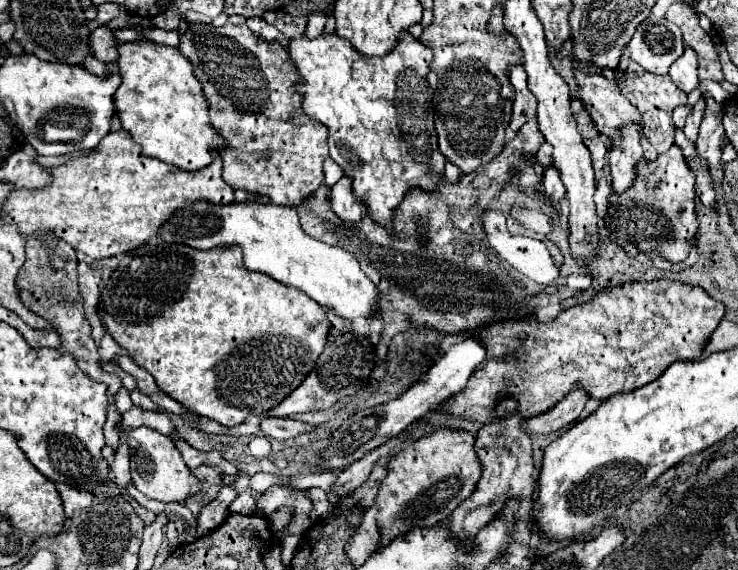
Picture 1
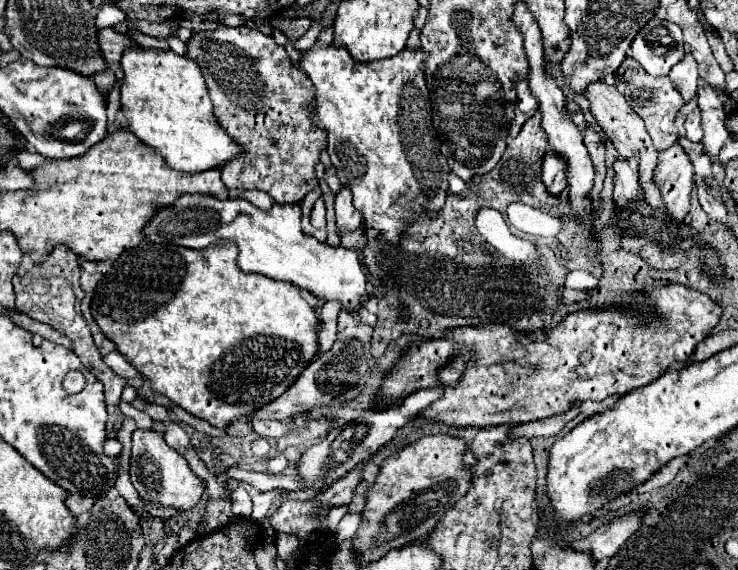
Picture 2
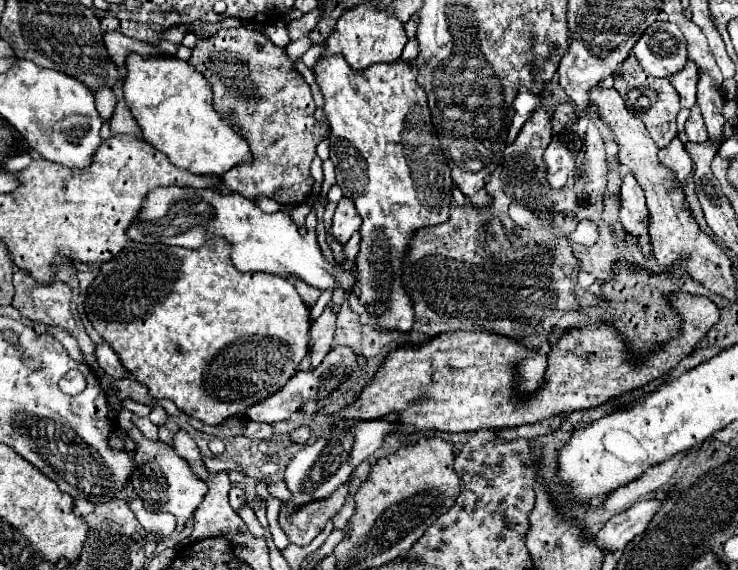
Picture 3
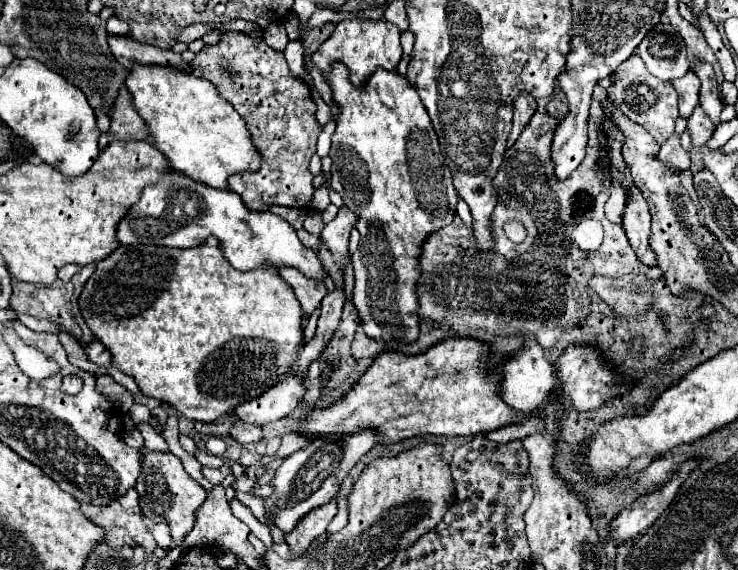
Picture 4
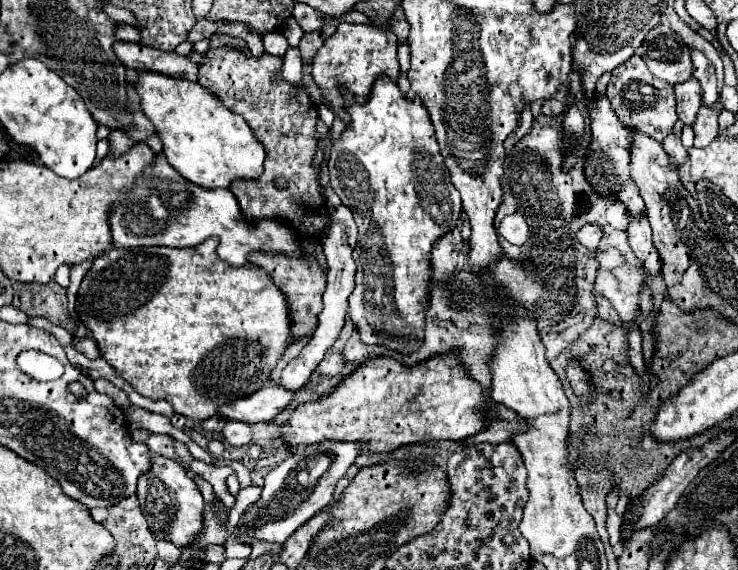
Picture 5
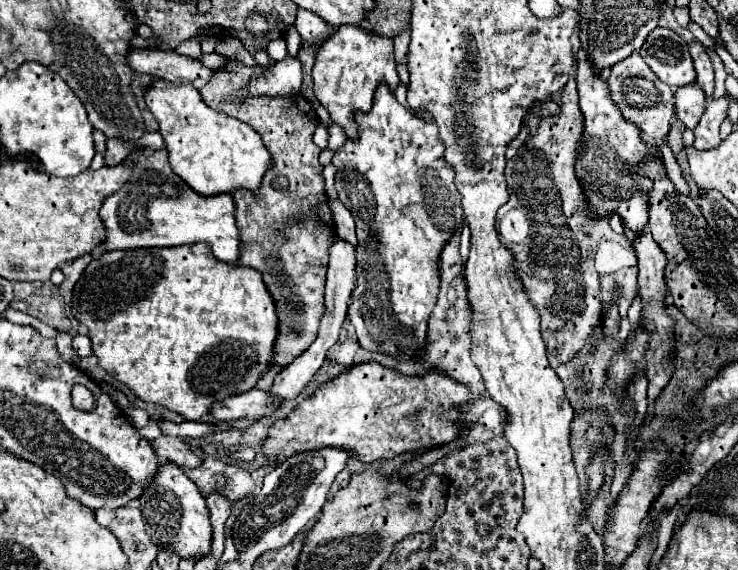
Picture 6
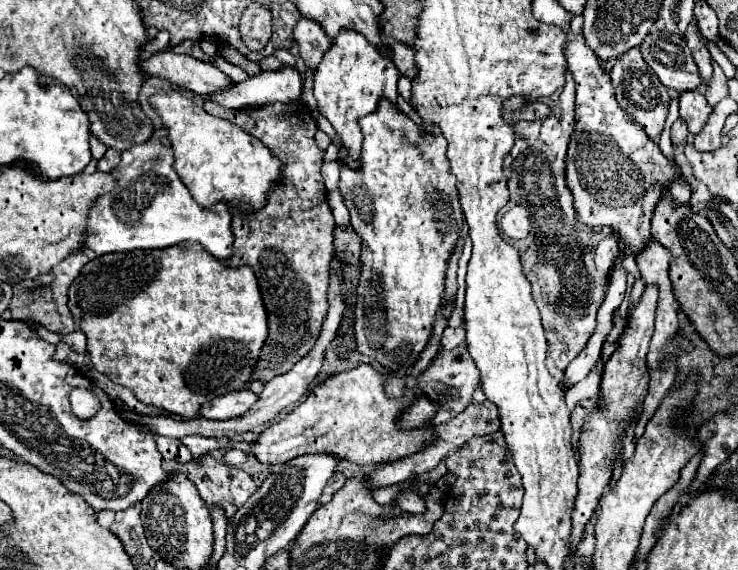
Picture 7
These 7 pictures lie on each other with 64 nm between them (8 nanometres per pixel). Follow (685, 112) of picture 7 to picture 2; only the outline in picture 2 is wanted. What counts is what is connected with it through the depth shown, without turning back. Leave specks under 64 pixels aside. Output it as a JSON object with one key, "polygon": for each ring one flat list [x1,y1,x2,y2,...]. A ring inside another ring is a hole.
{"polygon":[[688,52,686,58,682,58,672,70,670,70,670,80,672,84,678,88,678,92,682,94,682,98,688,102,698,88,698,68,696,68,696,60,692,58,692,54]]}

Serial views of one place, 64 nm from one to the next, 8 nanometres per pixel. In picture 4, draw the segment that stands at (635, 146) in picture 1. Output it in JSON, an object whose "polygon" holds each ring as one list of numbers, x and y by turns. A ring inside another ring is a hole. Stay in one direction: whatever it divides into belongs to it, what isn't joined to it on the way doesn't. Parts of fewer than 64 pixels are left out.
{"polygon":[[632,184,630,192,626,196,626,210,622,216,622,226,626,230,626,236,632,244,632,248,636,250,636,256,648,264,654,266,656,264,656,256,652,254,652,248,648,244,648,236,650,236,650,212,648,212,648,204,644,200,644,196,640,194,640,188]]}

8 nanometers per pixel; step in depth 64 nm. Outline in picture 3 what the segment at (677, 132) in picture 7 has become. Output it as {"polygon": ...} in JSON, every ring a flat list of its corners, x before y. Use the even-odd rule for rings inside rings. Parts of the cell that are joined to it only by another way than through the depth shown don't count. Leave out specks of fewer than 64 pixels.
{"polygon":[[674,138,668,148,662,148,658,152,658,158,660,158,660,164,670,172,674,172,674,176,680,180,680,188,684,188,688,176,692,174,692,158,688,156,680,138]]}

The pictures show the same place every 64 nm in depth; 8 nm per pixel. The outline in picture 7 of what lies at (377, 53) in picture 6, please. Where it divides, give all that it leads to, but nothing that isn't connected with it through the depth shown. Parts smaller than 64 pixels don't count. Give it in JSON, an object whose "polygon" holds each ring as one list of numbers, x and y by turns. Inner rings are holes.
{"polygon":[[340,30,314,72,314,98,318,100,318,110,330,120,336,134,342,138,342,144,350,150,350,156,346,156,348,166,356,166,362,144,358,118,376,110,380,96,392,102,396,102,398,96,398,70,392,62,392,48,384,46,380,50,360,32]]}

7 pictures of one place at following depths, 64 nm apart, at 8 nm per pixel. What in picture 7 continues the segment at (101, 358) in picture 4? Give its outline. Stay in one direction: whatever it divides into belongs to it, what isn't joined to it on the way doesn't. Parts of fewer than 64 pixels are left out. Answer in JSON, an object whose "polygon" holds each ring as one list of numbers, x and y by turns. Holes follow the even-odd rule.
{"polygon":[[76,330,76,332,72,332,72,334,64,334,62,338,64,338,78,354,86,354,86,336,84,336,80,330]]}

